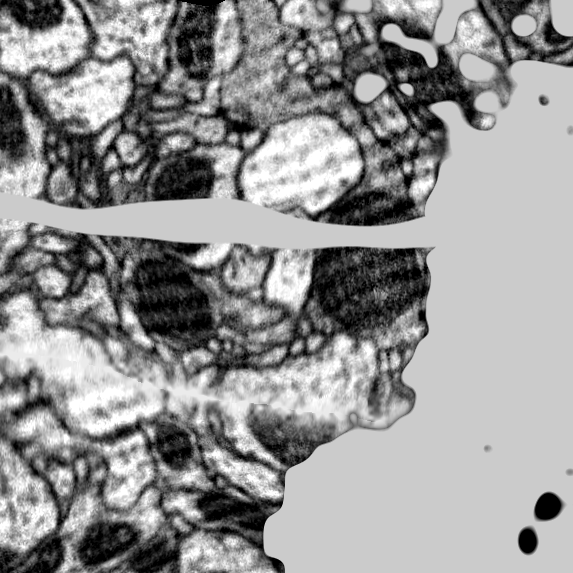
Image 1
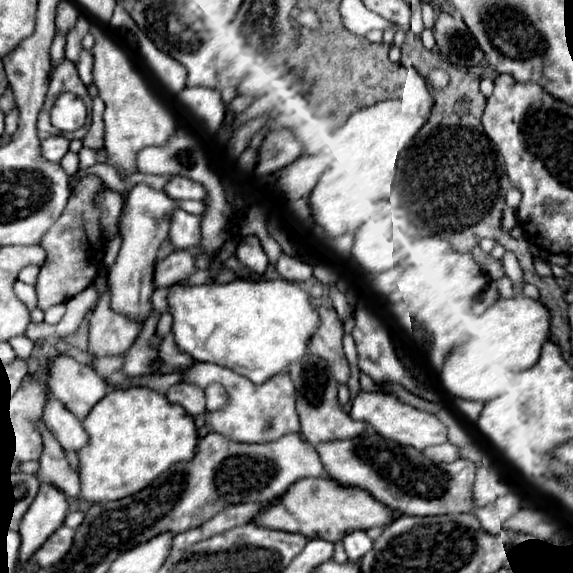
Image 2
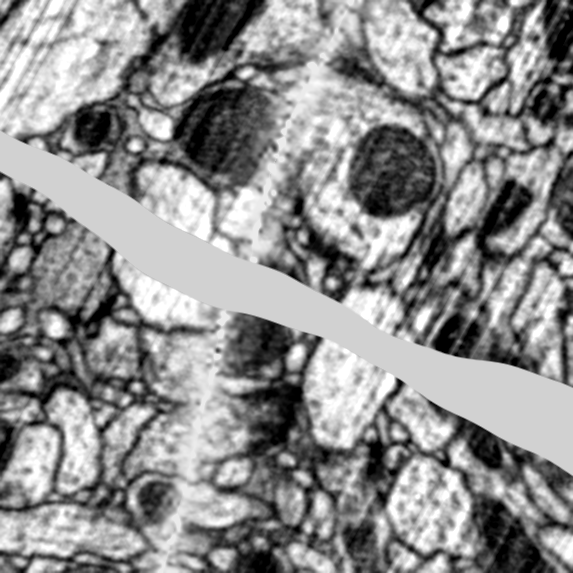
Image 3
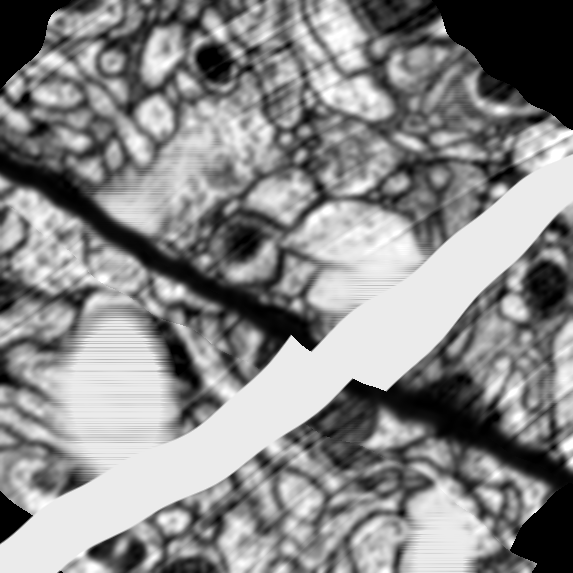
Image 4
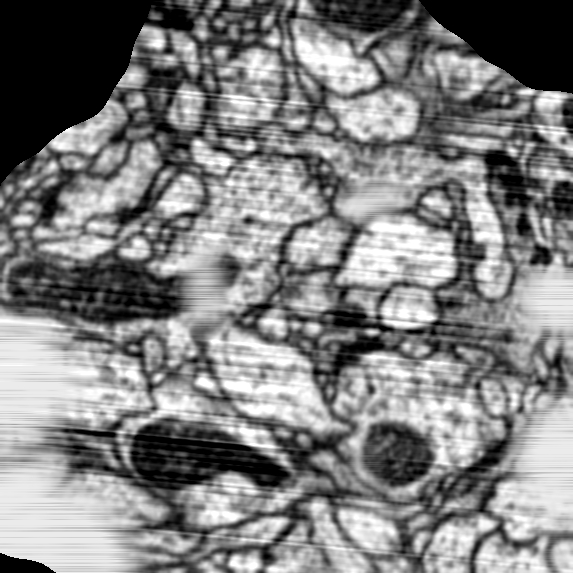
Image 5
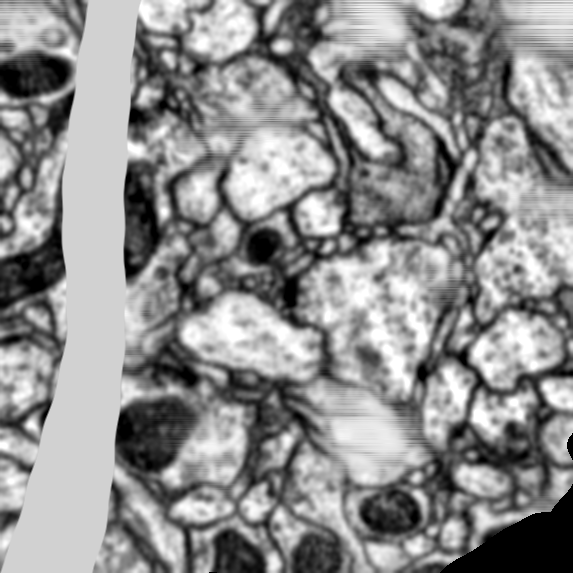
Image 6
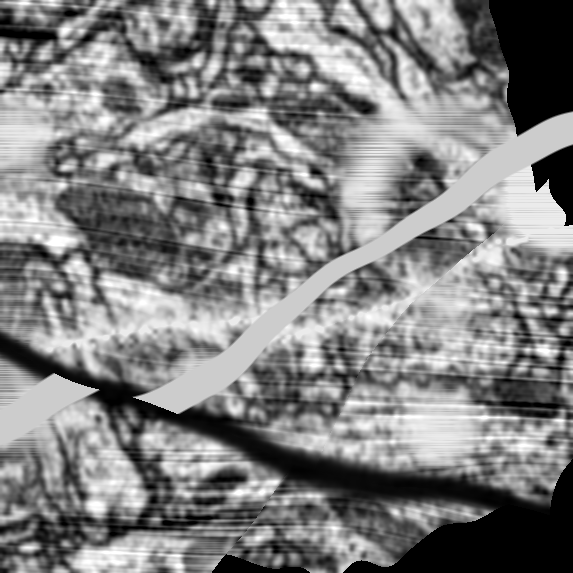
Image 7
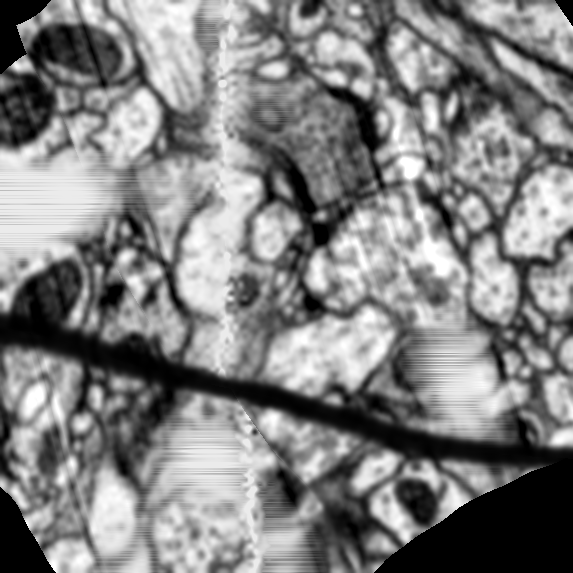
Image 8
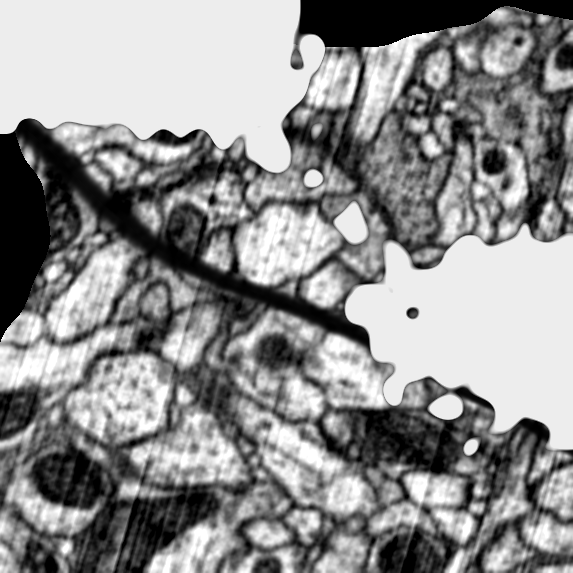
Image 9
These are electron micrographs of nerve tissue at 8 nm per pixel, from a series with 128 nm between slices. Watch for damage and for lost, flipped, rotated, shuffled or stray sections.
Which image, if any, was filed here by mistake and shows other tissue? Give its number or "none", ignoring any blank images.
7

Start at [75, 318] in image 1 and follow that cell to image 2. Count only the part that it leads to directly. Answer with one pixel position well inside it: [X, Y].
[179, 266]

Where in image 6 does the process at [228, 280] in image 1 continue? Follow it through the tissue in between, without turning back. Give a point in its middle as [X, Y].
[266, 241]

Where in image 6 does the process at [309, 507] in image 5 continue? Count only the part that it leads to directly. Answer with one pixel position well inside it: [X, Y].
[364, 471]

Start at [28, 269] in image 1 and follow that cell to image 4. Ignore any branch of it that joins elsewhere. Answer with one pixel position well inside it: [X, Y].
[164, 50]

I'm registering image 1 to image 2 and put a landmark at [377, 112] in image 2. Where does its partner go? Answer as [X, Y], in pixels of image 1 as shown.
[291, 129]

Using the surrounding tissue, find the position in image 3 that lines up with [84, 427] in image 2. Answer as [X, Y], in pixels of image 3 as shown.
[418, 560]

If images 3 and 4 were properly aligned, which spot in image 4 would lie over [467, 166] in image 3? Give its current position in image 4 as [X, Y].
[309, 496]

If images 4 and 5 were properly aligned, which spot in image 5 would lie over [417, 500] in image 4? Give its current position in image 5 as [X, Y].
[472, 502]

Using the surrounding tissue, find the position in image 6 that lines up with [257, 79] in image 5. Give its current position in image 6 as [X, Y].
[43, 37]

